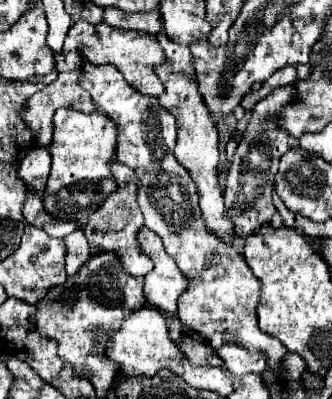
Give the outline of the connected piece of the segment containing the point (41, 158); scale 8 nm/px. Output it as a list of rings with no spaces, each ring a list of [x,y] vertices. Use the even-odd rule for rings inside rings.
[[[45,148],[29,150],[19,164],[19,176],[27,184],[27,190],[39,194],[45,190],[45,180],[49,178],[49,172],[51,172],[51,156],[49,150]]]

